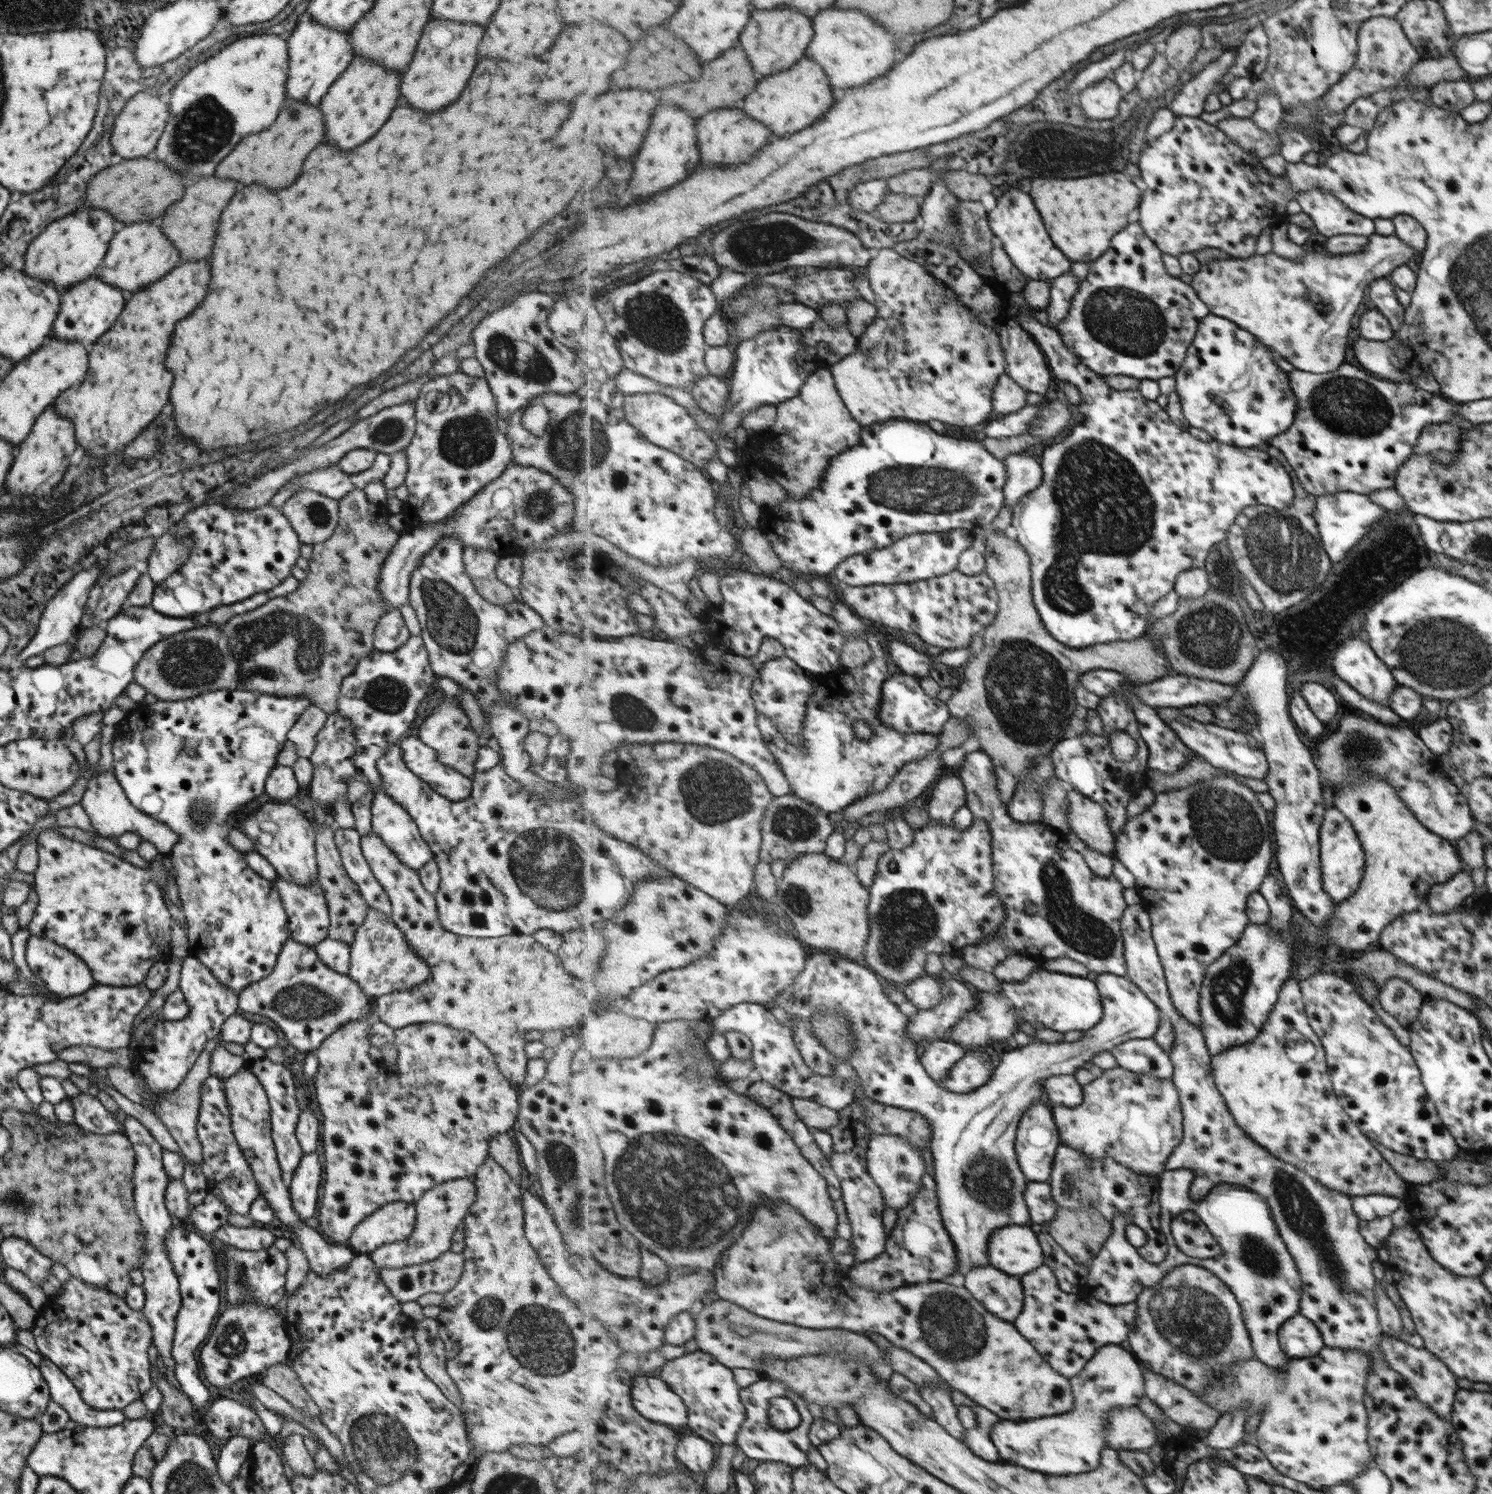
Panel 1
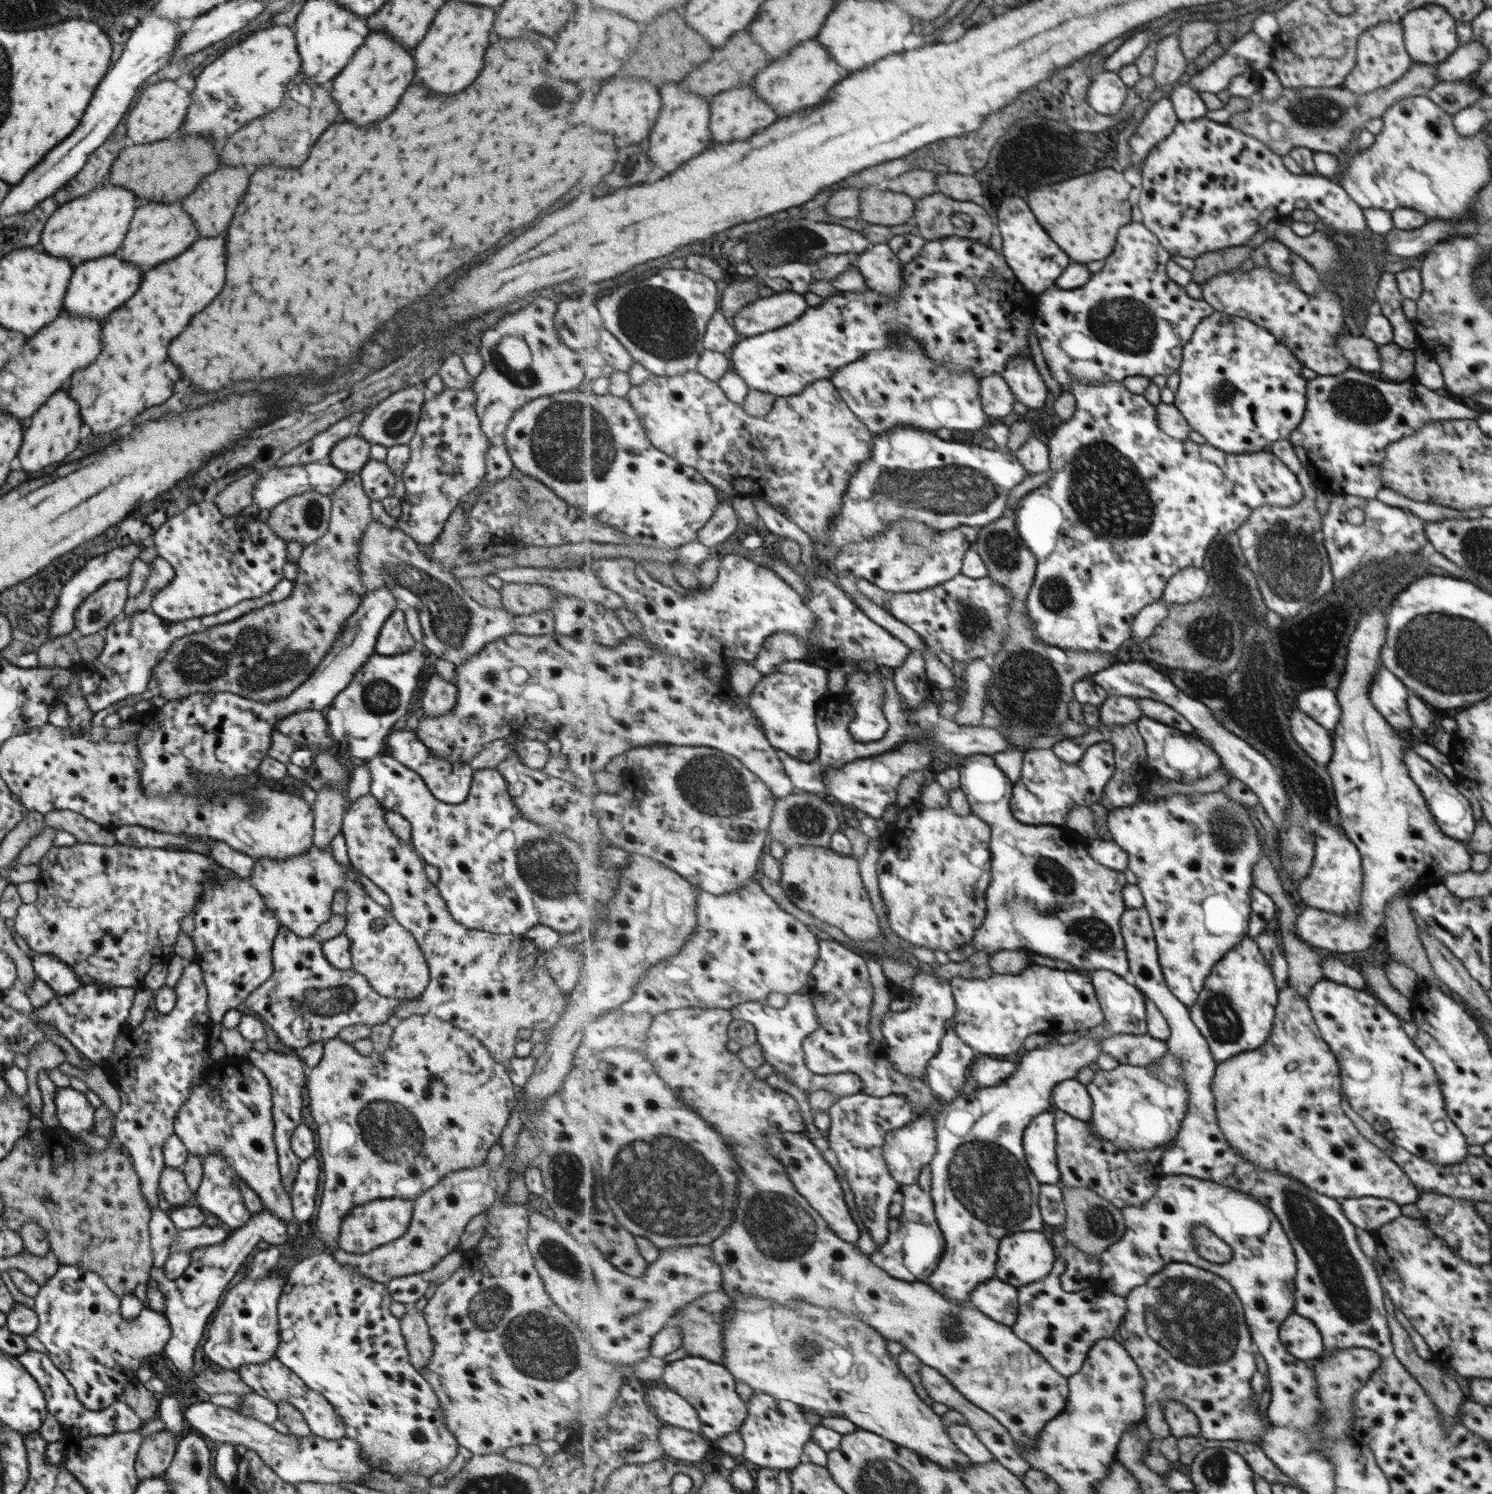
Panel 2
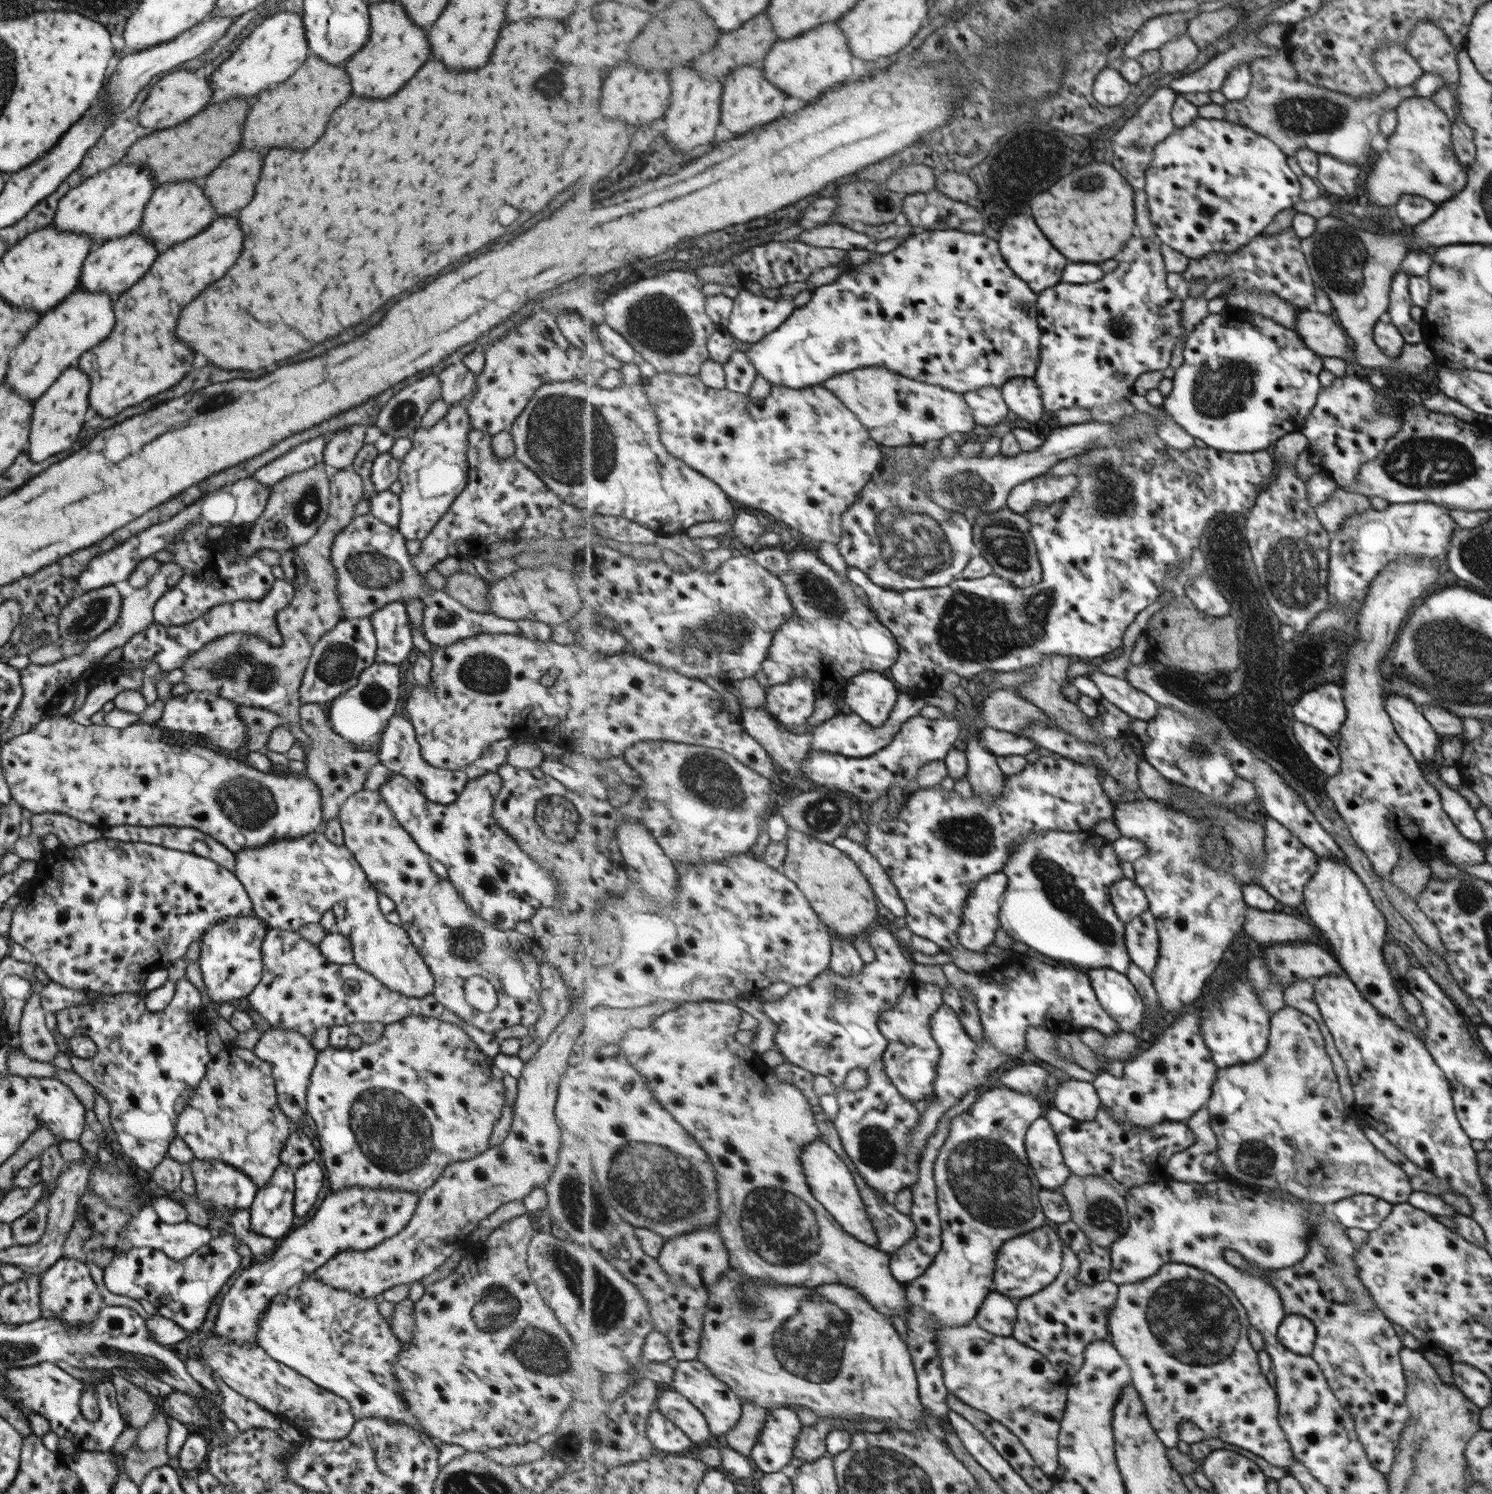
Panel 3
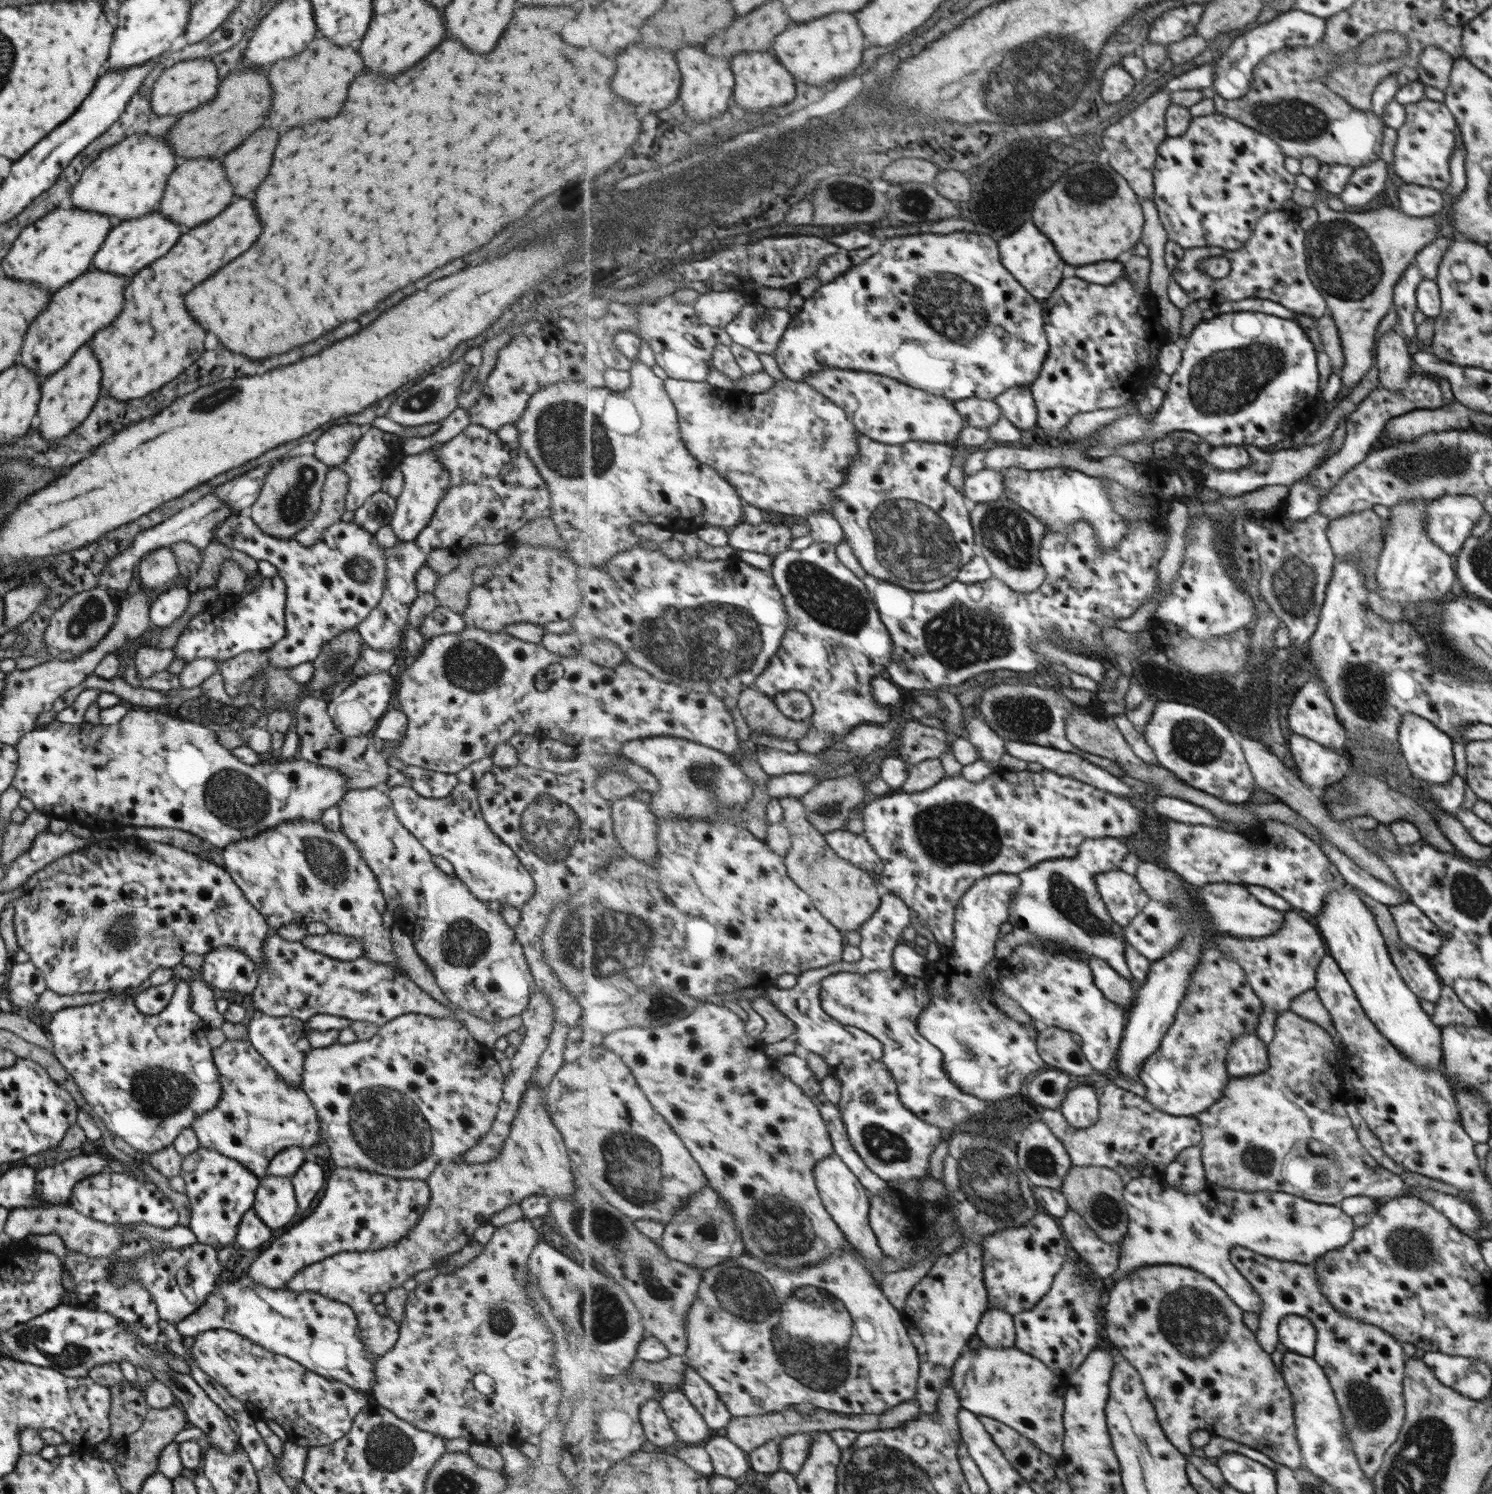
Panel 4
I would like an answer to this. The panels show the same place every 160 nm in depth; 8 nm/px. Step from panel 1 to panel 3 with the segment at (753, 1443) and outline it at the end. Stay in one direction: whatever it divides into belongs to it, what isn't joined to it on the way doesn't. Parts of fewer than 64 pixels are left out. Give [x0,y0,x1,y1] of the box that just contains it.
[750,1407,803,1474]

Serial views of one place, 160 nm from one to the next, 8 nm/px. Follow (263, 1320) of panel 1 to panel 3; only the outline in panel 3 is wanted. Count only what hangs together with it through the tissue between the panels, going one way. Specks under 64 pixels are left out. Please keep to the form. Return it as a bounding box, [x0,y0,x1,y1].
[213,1187,418,1346]

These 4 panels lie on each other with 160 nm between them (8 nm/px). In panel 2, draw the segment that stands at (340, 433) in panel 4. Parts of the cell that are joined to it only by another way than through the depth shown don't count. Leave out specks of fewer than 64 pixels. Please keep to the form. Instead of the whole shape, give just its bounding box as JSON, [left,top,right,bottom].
[327,434,370,473]

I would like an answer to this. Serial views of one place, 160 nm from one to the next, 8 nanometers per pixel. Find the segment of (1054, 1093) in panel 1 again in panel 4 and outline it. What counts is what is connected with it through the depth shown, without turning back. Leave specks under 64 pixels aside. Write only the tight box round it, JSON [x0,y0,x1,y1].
[1060,1084,1101,1128]

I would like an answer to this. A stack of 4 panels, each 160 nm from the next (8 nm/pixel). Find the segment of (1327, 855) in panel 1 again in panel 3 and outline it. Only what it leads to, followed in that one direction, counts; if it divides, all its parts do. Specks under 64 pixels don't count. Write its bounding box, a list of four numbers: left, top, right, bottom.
[1303,859,1416,1034]

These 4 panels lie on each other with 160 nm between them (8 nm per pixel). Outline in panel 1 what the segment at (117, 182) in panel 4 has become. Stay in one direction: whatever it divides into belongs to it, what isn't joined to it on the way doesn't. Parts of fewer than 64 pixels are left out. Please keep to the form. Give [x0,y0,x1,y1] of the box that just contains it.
[21,207,118,288]

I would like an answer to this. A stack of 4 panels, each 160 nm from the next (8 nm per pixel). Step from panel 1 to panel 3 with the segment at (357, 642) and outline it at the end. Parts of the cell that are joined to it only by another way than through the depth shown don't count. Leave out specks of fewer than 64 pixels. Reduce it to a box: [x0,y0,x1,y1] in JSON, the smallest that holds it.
[177,468,363,751]

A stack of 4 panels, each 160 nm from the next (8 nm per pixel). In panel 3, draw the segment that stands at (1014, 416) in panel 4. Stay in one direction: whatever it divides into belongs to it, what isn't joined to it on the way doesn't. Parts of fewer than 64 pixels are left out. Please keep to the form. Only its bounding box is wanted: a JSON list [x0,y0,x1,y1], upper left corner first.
[1002,377,1045,422]

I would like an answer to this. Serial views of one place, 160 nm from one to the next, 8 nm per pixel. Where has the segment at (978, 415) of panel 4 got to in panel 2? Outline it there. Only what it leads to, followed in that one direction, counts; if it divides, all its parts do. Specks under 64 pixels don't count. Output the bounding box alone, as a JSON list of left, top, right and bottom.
[981,374,1015,418]

